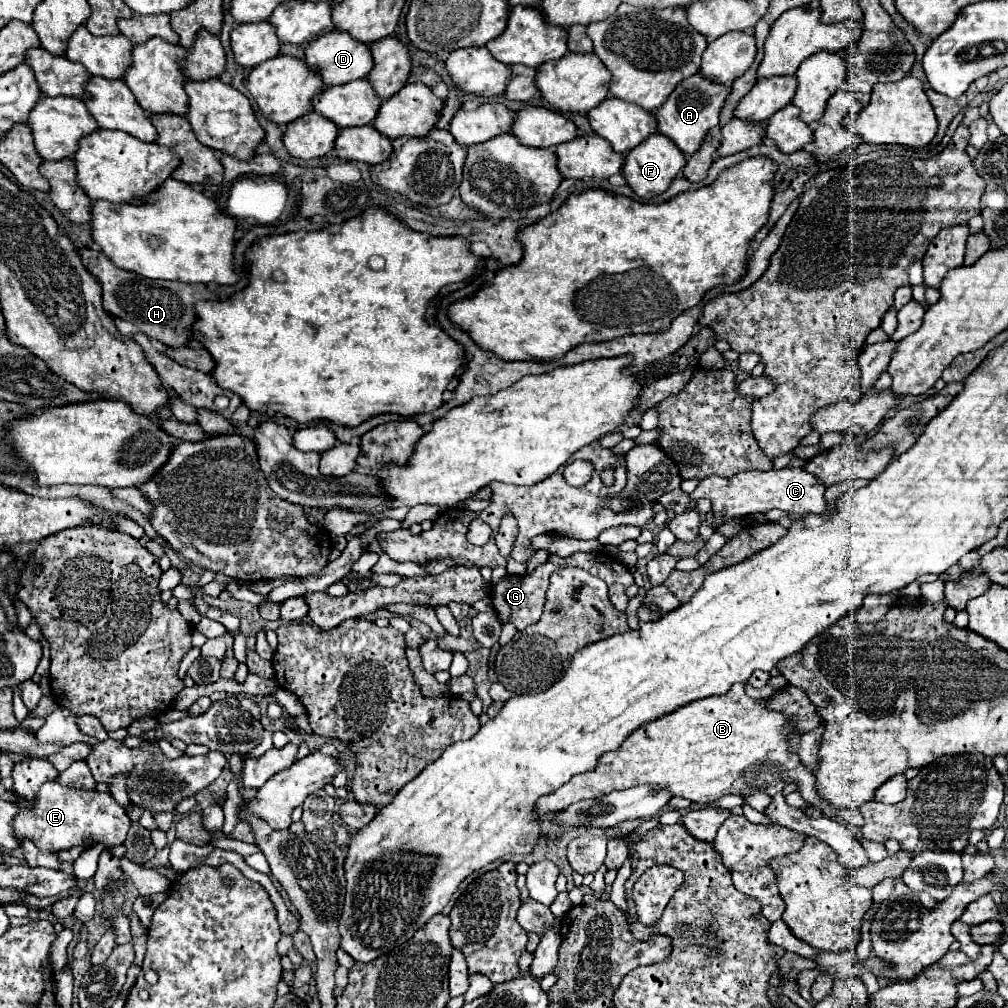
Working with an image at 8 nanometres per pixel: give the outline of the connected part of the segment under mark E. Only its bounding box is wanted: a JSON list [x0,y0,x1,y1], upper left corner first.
[12,782,130,852]

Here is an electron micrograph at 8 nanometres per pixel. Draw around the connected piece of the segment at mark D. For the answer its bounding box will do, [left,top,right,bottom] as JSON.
[306,30,374,86]

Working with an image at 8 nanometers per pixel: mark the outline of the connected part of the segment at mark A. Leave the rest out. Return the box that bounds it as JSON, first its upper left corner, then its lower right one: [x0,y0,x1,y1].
[654,74,730,156]

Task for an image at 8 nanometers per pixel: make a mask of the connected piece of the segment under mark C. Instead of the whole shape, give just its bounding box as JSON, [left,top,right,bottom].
[690,468,826,528]

